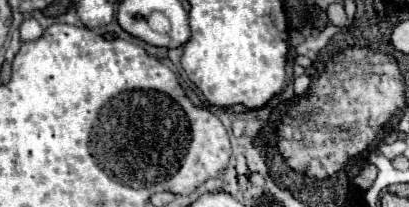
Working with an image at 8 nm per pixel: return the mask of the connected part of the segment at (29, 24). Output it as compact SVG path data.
M27 19L27 21L23 21L23 25L21 25L19 31L21 31L21 43L39 39L39 37L43 35L43 29L41 29L41 25L39 25L35 19Z

